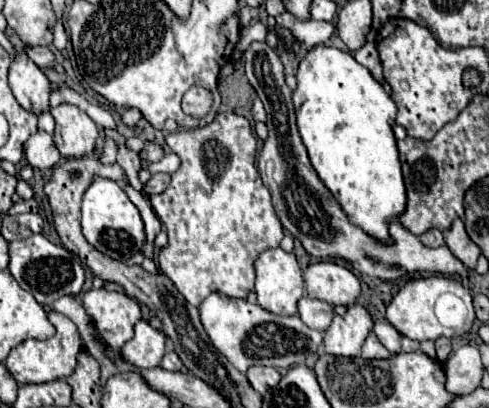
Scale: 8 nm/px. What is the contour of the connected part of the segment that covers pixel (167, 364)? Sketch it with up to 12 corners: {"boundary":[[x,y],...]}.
{"boundary":[[167,352],[161,360],[163,370],[181,370],[183,362],[175,352]]}

